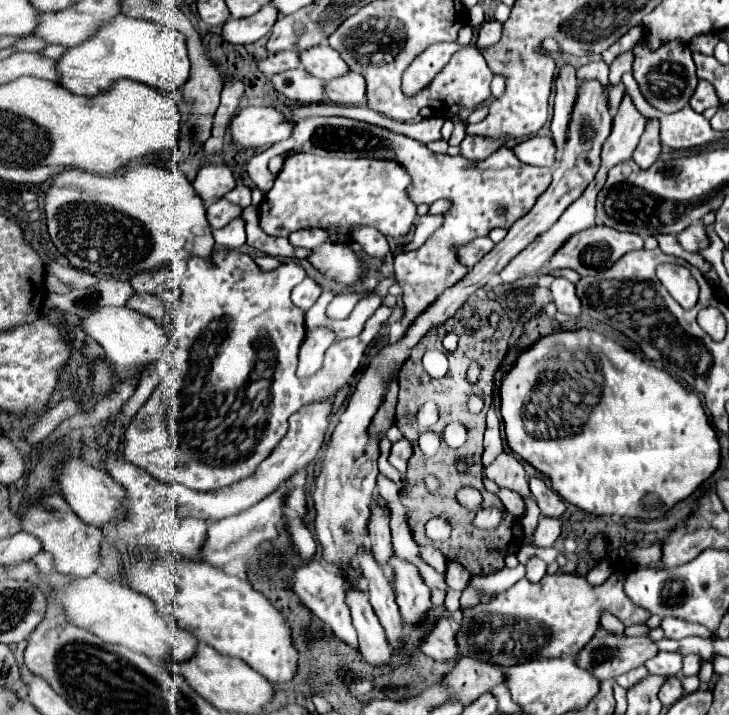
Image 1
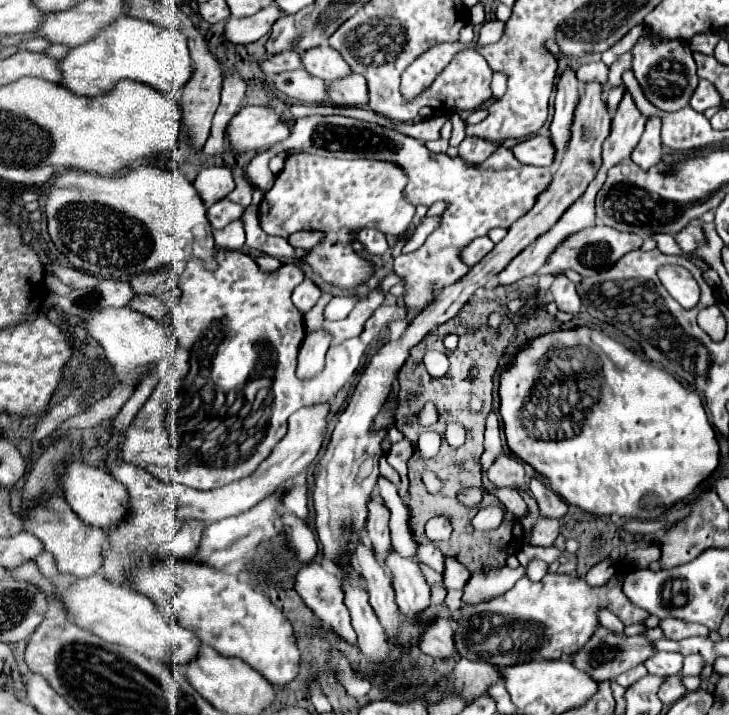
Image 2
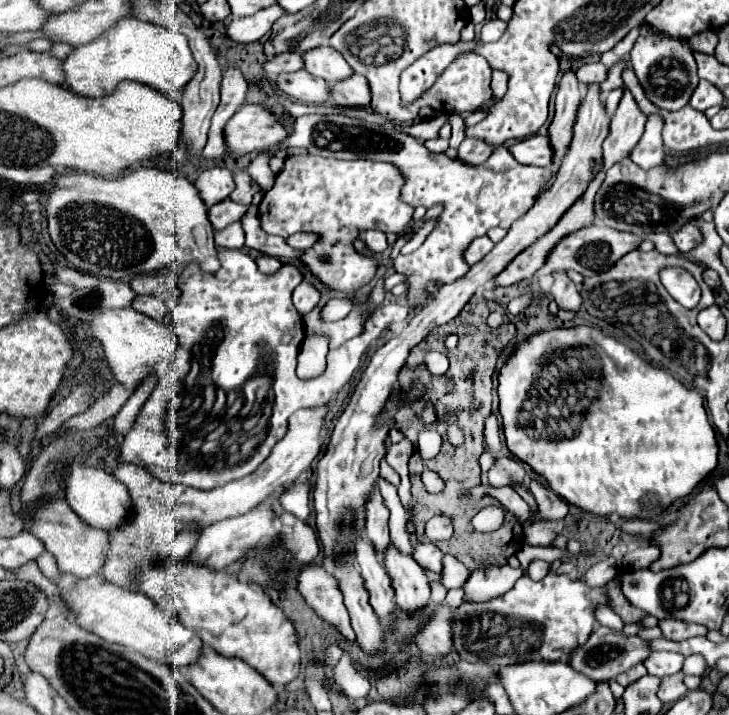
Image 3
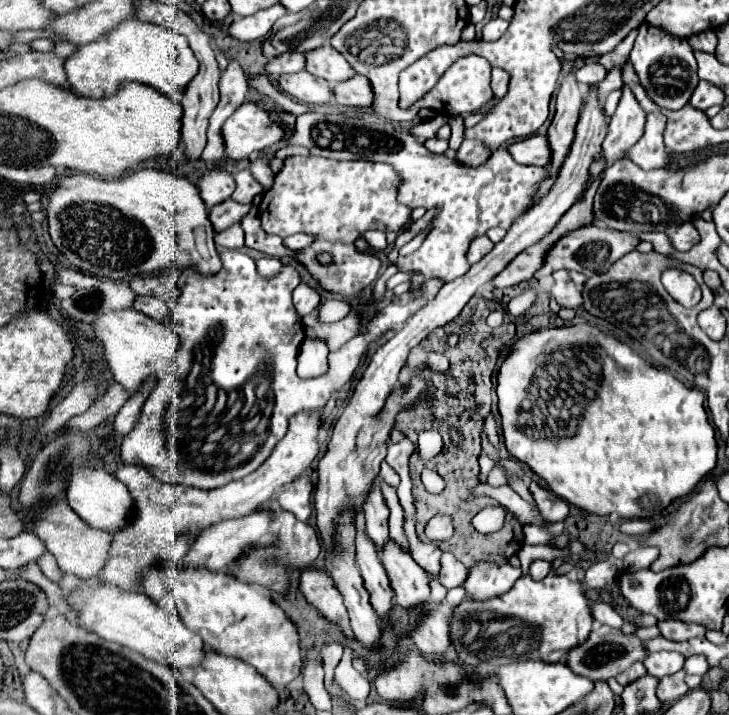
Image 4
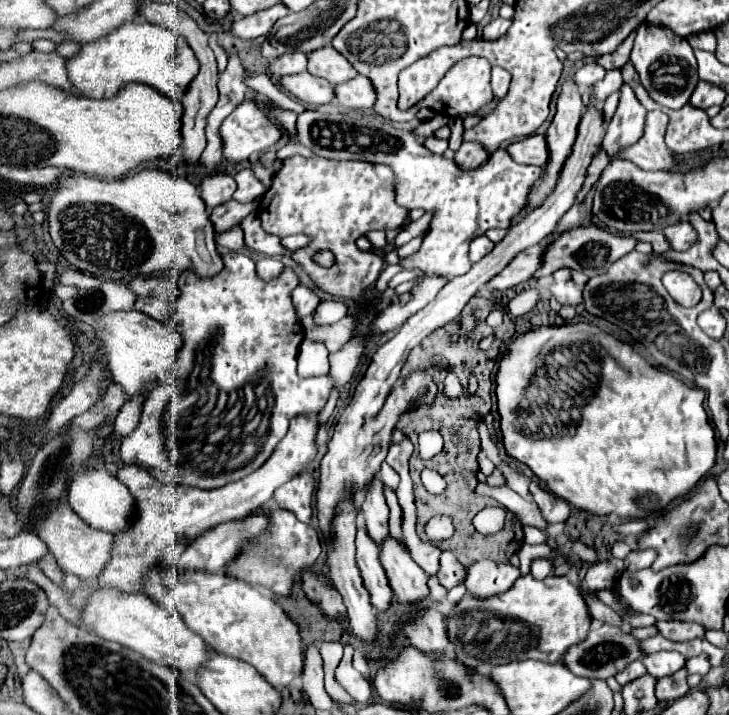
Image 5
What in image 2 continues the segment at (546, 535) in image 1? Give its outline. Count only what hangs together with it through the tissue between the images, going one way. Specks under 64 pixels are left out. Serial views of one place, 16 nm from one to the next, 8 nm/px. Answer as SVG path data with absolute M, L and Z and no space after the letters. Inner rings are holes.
M540 518L538 524L528 532L528 542L534 546L552 546L558 536L558 522Z

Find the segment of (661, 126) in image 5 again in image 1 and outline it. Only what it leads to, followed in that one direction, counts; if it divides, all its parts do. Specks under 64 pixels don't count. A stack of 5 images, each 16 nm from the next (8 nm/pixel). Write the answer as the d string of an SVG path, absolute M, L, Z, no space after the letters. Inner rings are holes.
M656 118L648 120L646 130L640 138L640 144L636 146L632 160L640 166L640 168L650 168L652 164L658 162L662 154L662 144L660 144L660 122Z

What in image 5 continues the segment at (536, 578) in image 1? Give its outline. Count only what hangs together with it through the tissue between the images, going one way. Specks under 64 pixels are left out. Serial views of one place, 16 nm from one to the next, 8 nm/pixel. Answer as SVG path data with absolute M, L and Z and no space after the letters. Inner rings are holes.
M536 558L536 560L532 562L532 570L530 570L530 574L532 574L534 578L544 578L544 576L548 576L548 574L552 572L552 568L554 568L554 562L552 562L552 560Z

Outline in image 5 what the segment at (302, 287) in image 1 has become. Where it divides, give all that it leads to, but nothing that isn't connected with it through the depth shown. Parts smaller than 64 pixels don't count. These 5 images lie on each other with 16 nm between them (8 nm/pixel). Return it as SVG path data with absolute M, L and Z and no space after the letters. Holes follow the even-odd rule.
M296 286L296 288L292 290L292 304L294 304L296 314L298 314L300 320L306 318L306 316L310 316L310 314L316 310L318 302L320 302L320 300L318 300L316 292L310 290L310 288L306 288L306 286Z

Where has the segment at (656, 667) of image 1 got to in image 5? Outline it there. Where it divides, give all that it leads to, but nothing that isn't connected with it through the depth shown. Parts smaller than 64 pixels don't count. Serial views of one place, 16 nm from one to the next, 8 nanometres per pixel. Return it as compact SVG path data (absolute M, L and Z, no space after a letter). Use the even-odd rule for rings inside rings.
M656 652L656 654L644 656L642 662L648 668L648 674L652 674L654 678L664 678L680 670L686 660L682 660L678 652Z

